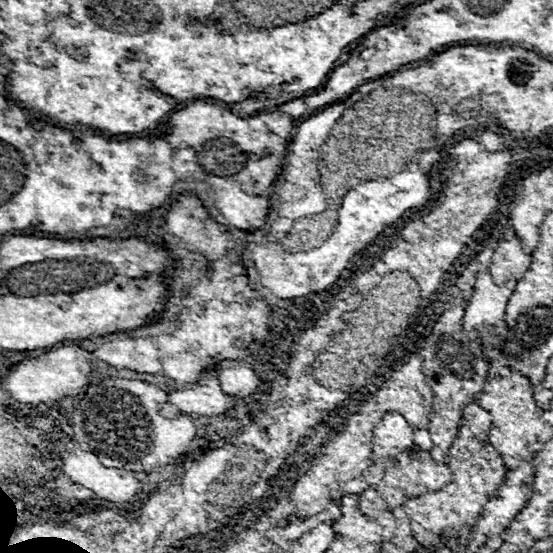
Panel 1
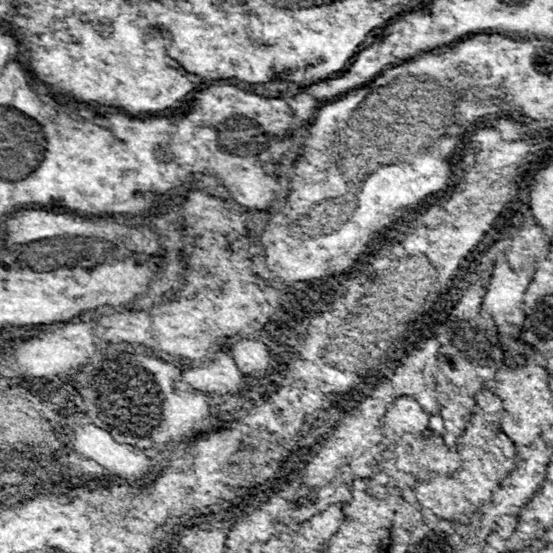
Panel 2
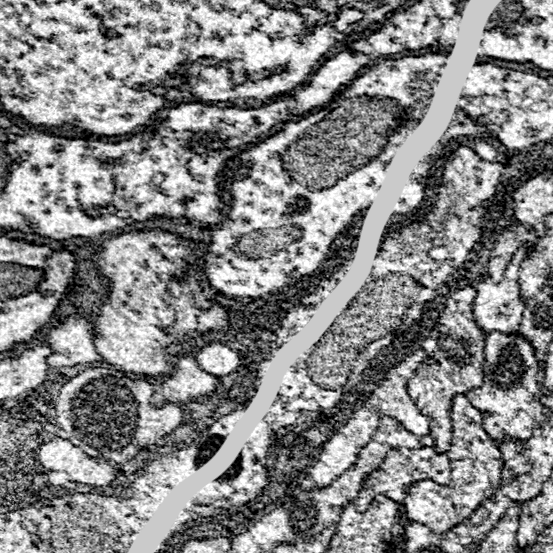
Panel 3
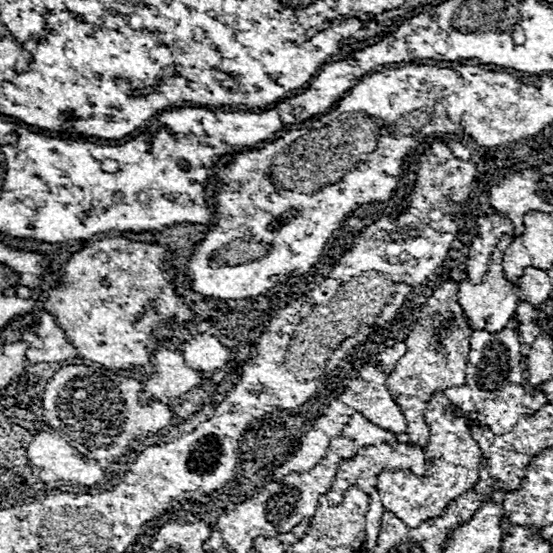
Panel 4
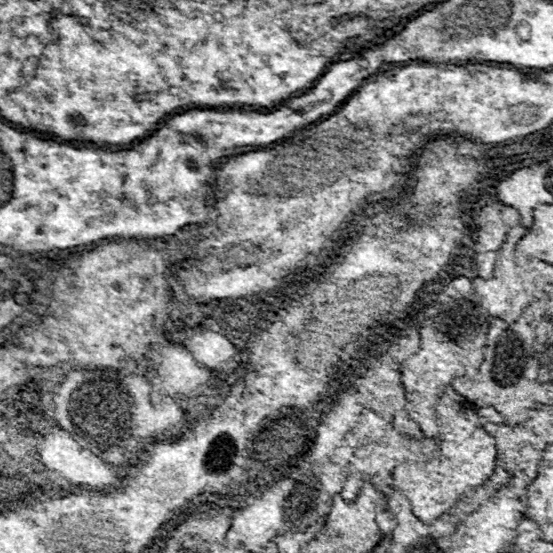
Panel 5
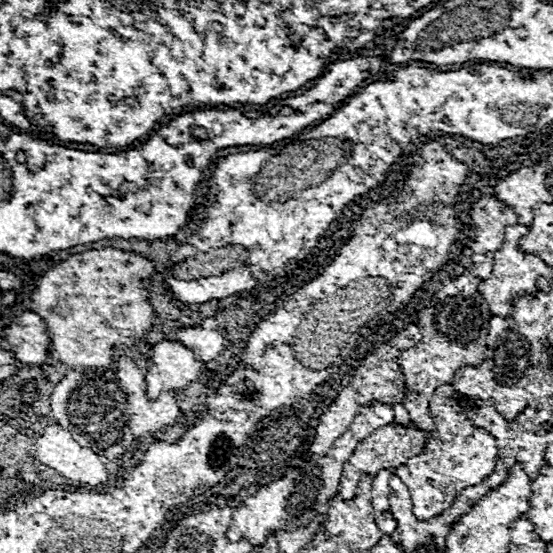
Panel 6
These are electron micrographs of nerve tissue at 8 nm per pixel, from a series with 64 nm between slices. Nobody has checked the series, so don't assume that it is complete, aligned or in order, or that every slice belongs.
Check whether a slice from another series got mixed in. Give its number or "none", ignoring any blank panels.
none

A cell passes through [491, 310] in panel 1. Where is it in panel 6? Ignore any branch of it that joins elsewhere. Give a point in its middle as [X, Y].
[514, 272]

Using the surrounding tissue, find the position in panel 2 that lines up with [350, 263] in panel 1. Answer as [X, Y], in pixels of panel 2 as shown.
[369, 247]

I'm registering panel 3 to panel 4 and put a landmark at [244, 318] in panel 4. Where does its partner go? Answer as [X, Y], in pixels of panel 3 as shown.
[249, 315]

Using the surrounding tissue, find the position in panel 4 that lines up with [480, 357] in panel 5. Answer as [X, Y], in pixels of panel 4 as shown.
[467, 361]

